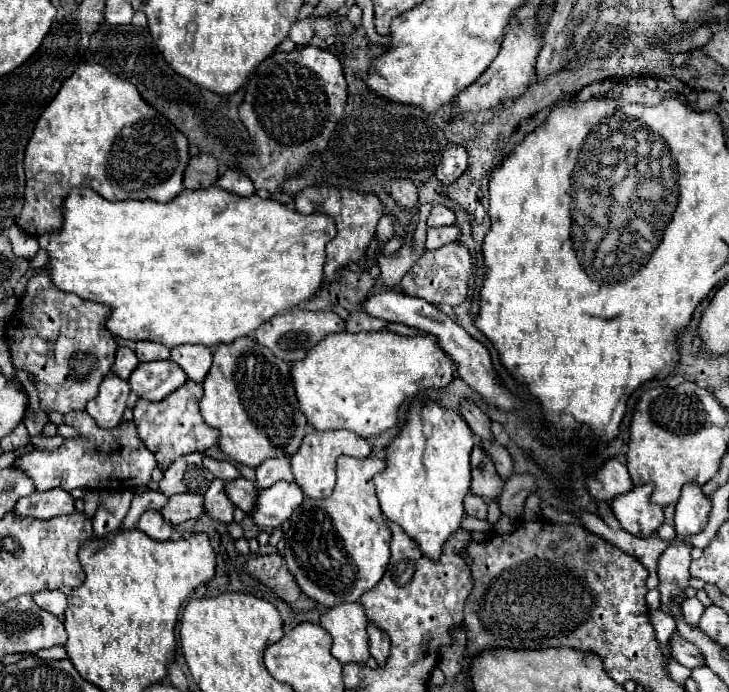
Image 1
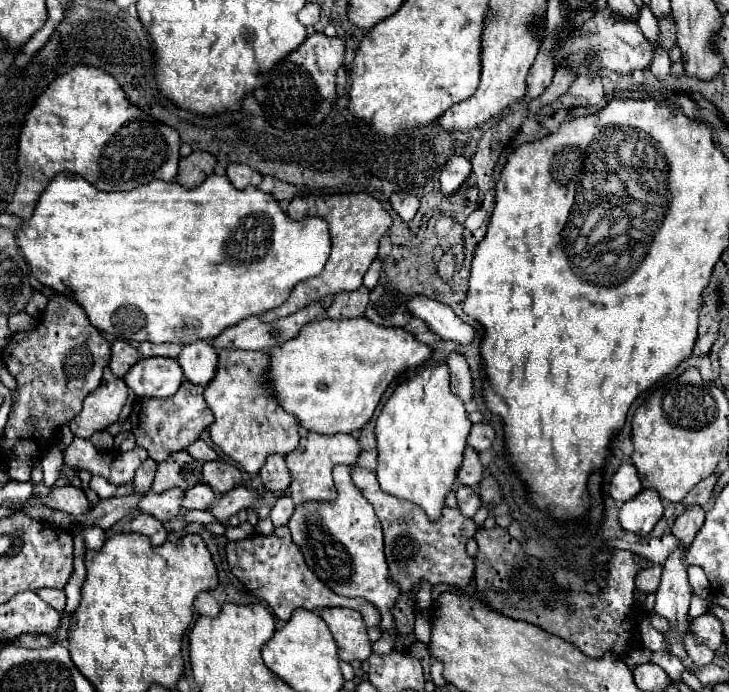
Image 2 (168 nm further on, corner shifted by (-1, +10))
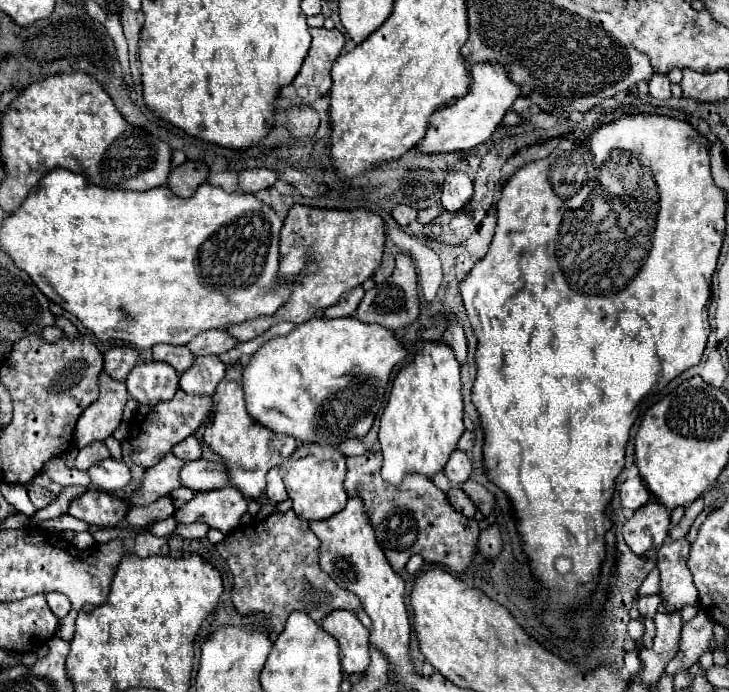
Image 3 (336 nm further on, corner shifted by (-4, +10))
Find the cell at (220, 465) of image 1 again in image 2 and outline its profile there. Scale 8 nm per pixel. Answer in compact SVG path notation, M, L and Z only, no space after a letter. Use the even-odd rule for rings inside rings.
M195 441L195 443L191 443L189 447L187 447L187 451L189 451L189 455L191 457L197 457L199 461L215 461L217 459L217 453L215 453L215 449L211 449L205 441Z

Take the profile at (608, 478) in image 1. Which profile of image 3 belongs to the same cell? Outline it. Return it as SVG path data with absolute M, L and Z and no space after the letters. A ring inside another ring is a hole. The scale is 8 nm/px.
M634 477L634 479L624 481L624 485L620 489L620 497L622 497L622 507L624 509L636 511L650 501L650 491L640 477Z

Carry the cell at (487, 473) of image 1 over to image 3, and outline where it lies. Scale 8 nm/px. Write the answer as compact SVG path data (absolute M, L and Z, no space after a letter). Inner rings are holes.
M456 449L452 453L452 457L448 459L448 463L444 465L444 473L446 473L446 477L454 485L460 485L460 483L464 483L470 477L470 473L472 473L472 461L466 457L464 451Z

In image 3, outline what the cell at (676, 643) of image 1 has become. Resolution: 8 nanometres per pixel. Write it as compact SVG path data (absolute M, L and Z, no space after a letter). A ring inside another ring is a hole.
M644 595L644 597L638 597L638 601L636 601L636 607L644 619L652 619L658 611L658 605L660 605L658 595Z

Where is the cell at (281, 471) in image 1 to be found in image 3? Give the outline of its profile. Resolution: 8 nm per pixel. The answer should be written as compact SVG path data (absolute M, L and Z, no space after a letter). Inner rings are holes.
M276 467L268 471L266 481L268 481L268 485L266 485L266 497L268 497L270 501L280 503L280 501L286 501L286 499L288 499L286 489L284 489L284 483L282 483L282 477L280 477L280 473L278 473Z

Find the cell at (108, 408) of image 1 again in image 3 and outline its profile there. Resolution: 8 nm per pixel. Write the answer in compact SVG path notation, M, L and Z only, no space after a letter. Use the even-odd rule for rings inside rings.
M104 371L98 375L100 385L100 397L86 407L86 411L80 415L74 431L74 445L76 449L82 449L94 441L104 441L114 433L114 429L122 421L122 409L128 401L126 385L120 381L114 381Z

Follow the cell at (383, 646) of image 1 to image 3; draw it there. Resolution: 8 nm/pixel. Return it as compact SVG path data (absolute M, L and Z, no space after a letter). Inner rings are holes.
M292 509L288 513L274 511L266 519L236 527L222 543L216 545L216 551L224 557L234 575L232 603L236 611L244 617L262 615L268 619L274 633L284 629L292 611L304 611L320 625L322 619L336 609L352 611L362 607L358 597L338 587L320 569L320 539L312 533L306 521L296 517Z

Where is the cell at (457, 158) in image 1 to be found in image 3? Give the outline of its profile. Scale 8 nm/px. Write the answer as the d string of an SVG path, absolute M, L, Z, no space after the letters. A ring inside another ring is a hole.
M450 173L442 187L442 207L450 213L460 211L472 199L472 181L466 173Z

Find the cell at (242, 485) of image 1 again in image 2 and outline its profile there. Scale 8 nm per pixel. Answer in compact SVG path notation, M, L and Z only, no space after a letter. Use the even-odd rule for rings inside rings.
M219 459L219 461L203 465L201 481L207 483L215 493L227 493L227 491L241 485L243 475L241 475L241 471L237 467L233 467L227 461Z

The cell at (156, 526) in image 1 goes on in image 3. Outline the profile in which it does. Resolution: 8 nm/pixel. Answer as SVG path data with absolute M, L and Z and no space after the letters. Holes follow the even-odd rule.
M142 531L136 537L134 555L138 557L150 557L150 555L168 555L168 541L166 537L154 537L148 531Z

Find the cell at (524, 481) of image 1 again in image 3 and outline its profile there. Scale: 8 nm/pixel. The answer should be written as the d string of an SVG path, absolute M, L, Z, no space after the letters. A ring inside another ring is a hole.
M472 479L464 481L464 485L460 485L460 487L462 487L462 491L474 501L474 505L478 507L478 511L480 511L482 515L490 515L492 505L494 505L492 493L488 493L480 483L476 483L476 481L472 481Z

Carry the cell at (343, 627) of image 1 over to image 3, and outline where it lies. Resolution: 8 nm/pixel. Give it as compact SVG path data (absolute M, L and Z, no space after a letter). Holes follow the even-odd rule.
M338 609L332 611L324 621L322 627L338 641L340 645L340 661L342 669L348 675L364 673L370 663L370 641L368 629L356 619L354 613Z

